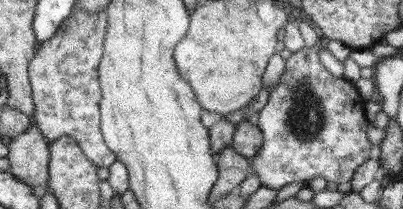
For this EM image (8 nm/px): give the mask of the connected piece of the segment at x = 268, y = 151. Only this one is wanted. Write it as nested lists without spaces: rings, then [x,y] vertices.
[[[320,37],[313,47],[305,46],[287,58],[279,84],[270,90],[266,106],[256,116],[257,126],[264,132],[264,145],[251,159],[251,170],[263,187],[278,191],[293,182],[307,185],[320,176],[339,185],[350,182],[355,172],[370,160],[366,103],[353,84],[335,78],[319,62],[323,44],[326,41]]]

